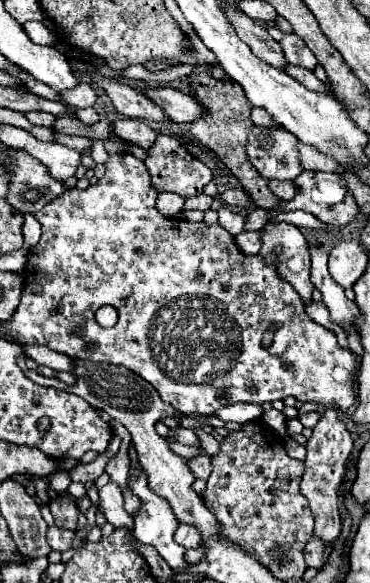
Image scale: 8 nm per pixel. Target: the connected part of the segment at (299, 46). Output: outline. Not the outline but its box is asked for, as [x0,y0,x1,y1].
[269,27,317,69]

